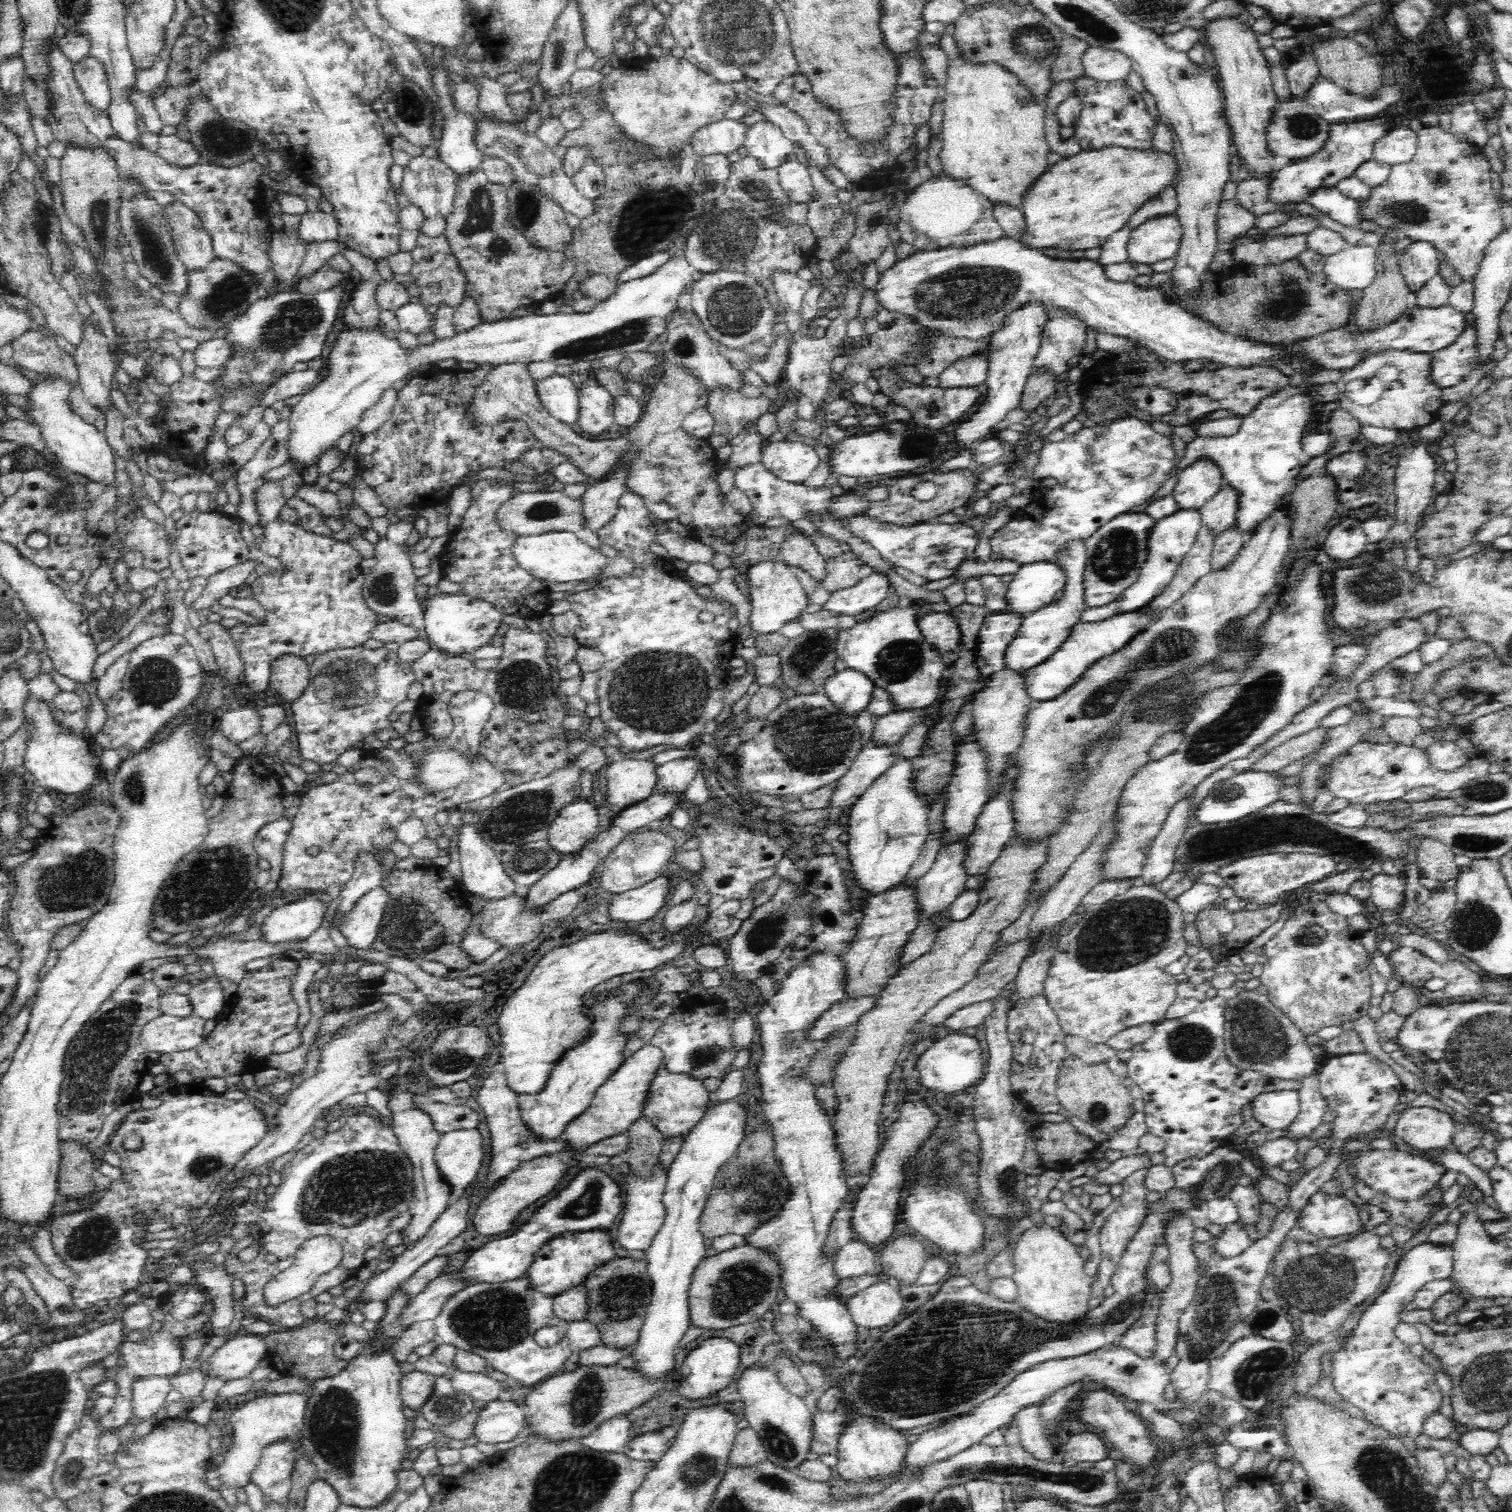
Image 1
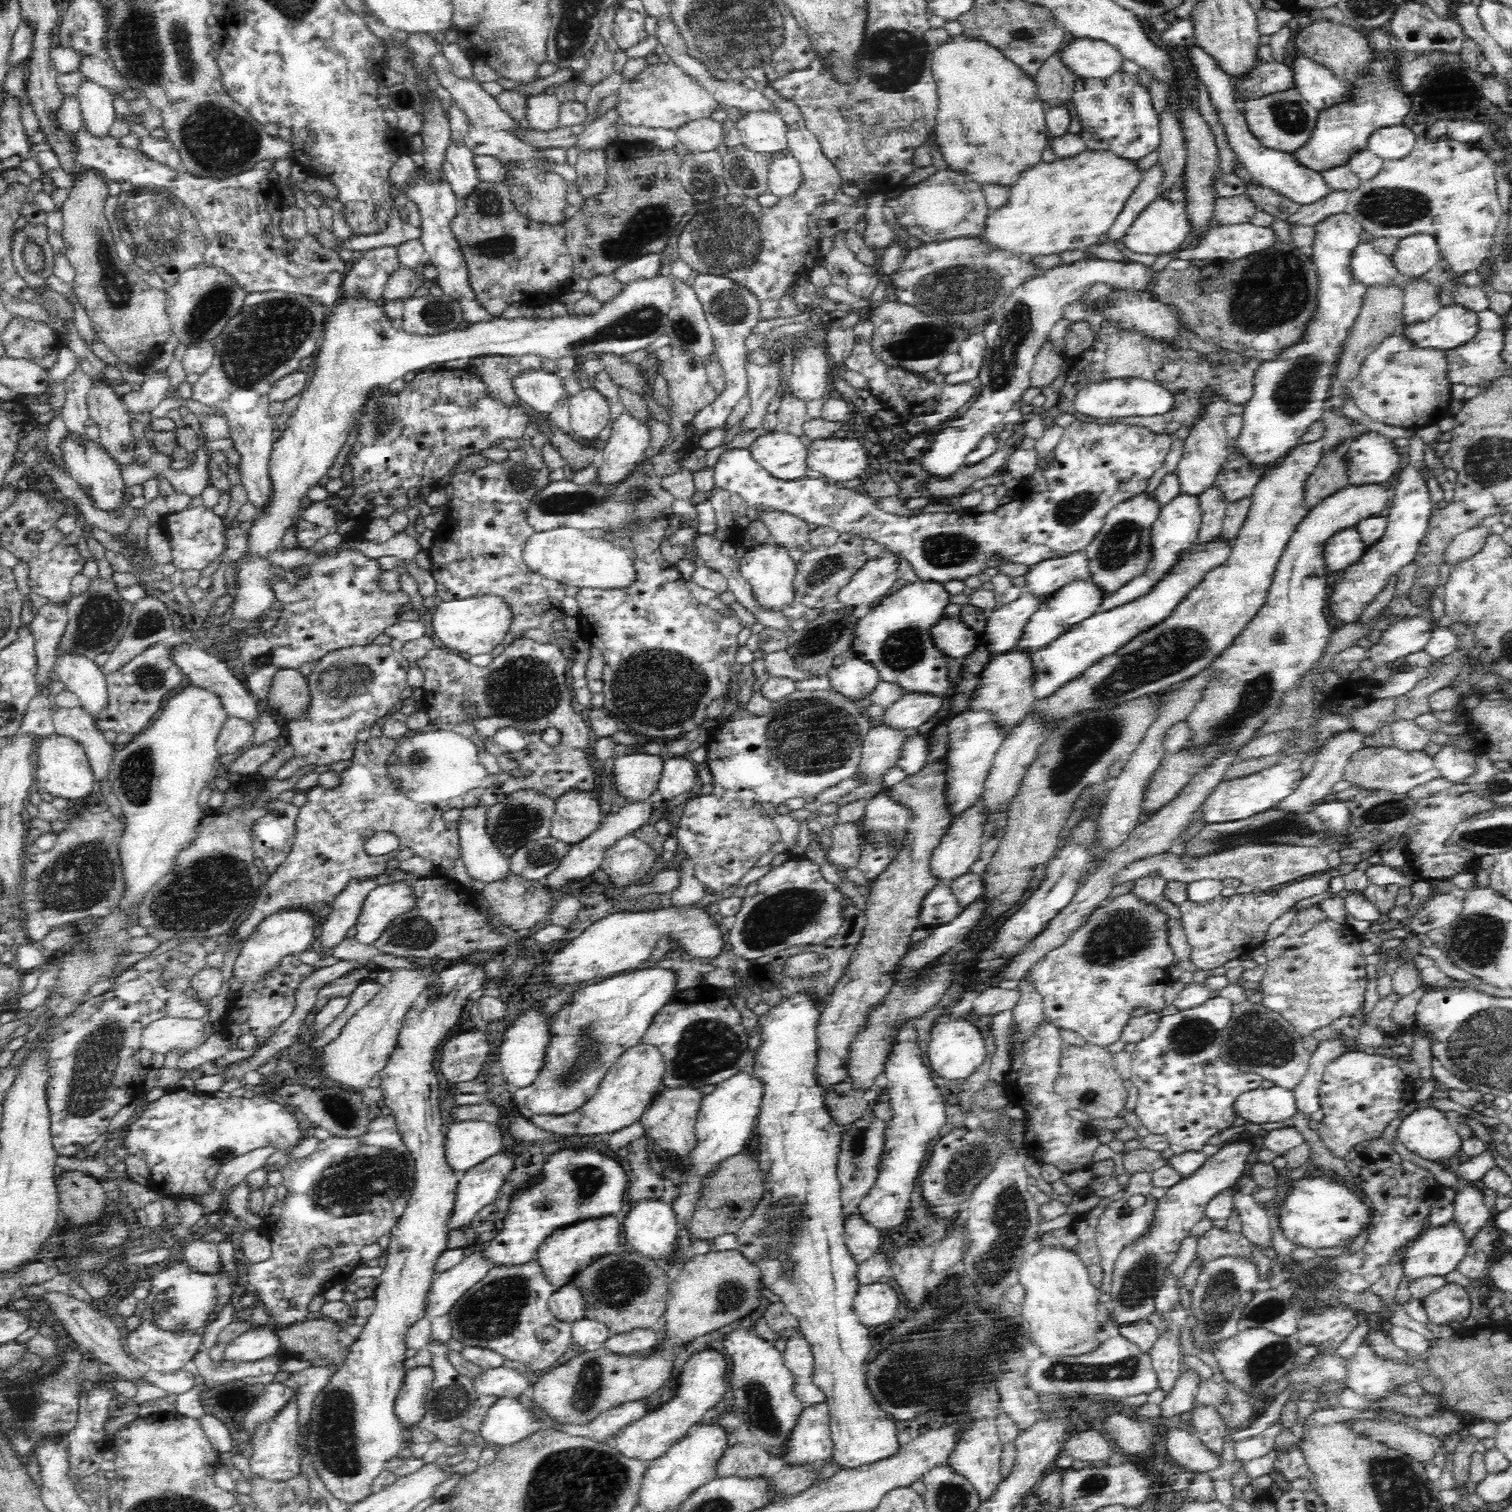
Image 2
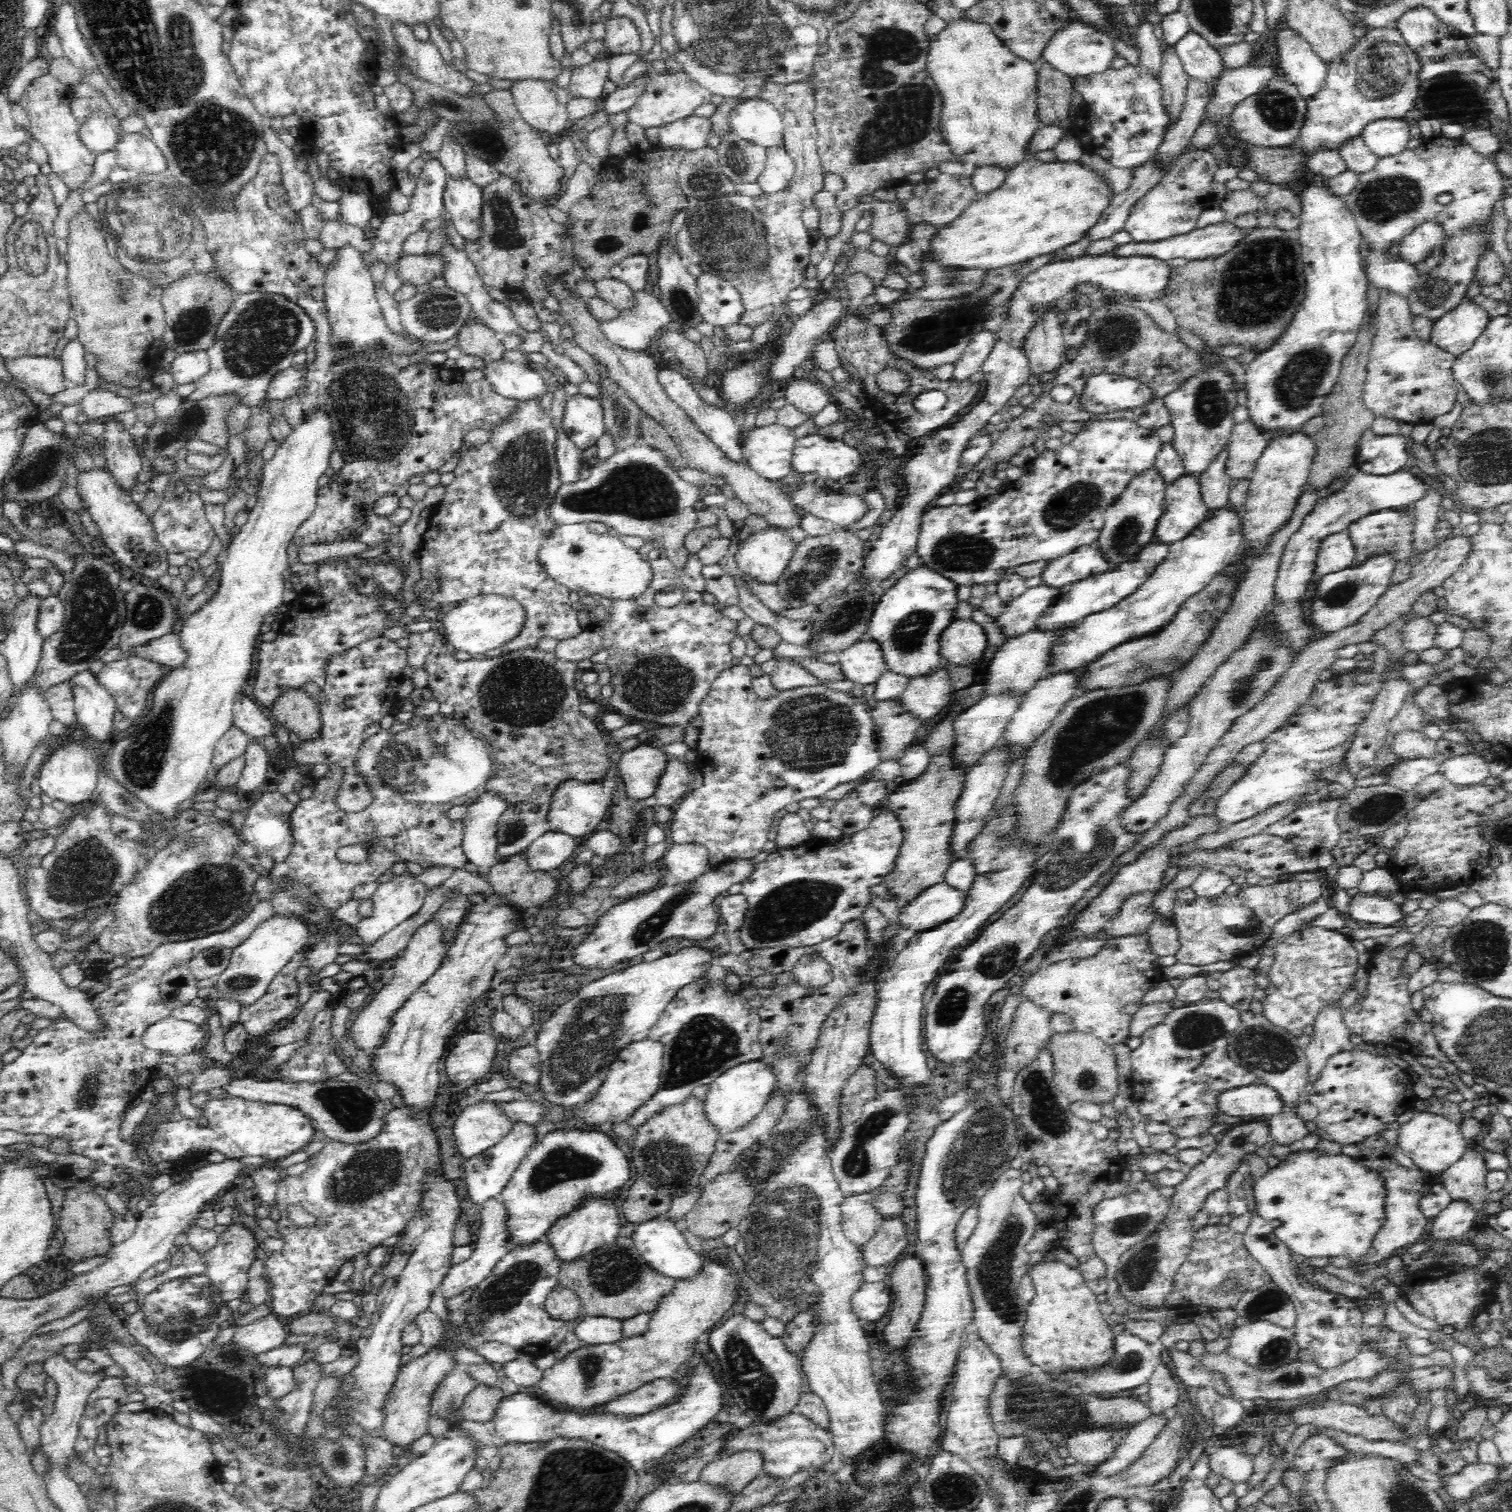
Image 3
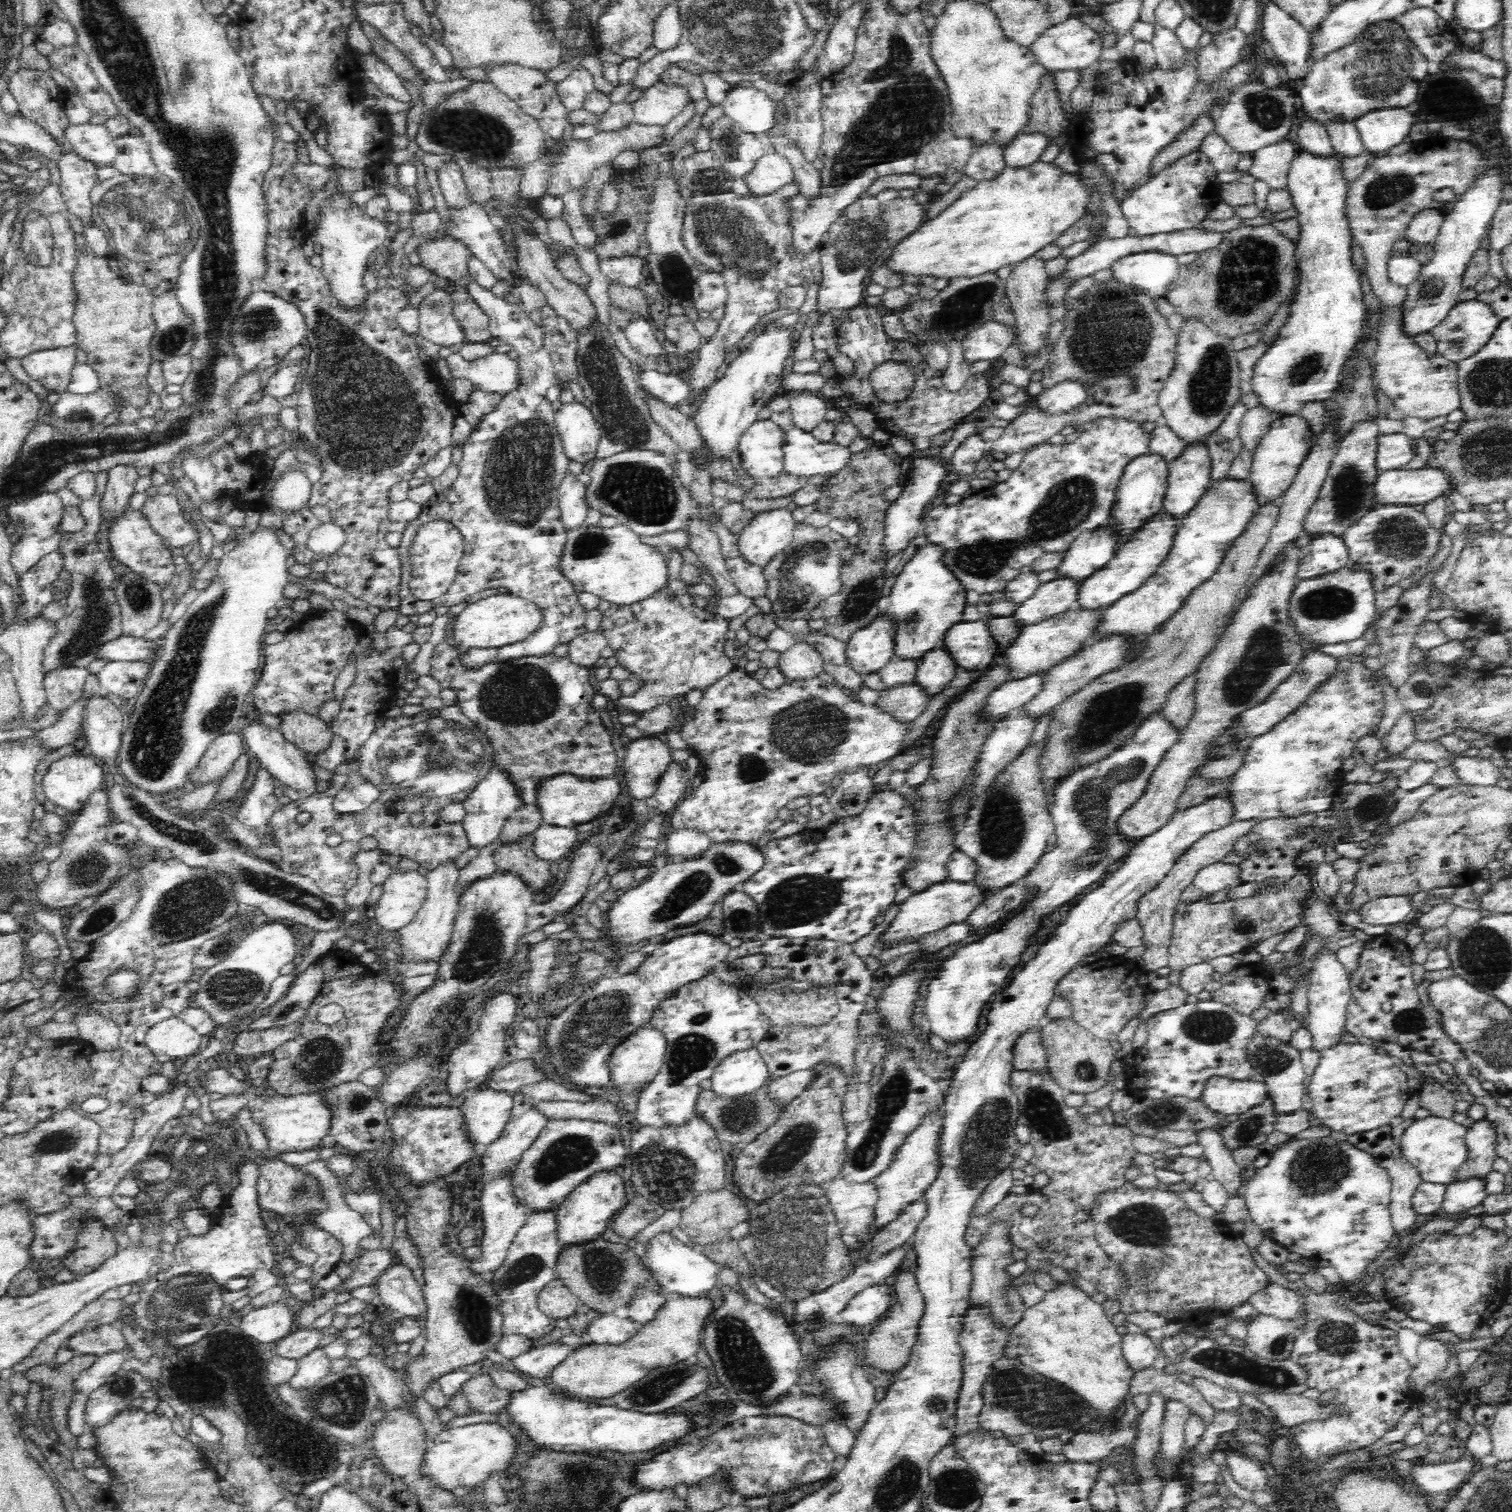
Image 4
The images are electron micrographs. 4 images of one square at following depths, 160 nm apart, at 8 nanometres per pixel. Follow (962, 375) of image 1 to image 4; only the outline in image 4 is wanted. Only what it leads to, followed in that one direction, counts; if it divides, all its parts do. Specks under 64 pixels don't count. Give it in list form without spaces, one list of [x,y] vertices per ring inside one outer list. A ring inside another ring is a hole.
[[[995,320],[972,330],[961,342],[964,364],[977,364],[982,360],[994,362],[1016,343],[1015,334],[1015,325],[1007,326]]]

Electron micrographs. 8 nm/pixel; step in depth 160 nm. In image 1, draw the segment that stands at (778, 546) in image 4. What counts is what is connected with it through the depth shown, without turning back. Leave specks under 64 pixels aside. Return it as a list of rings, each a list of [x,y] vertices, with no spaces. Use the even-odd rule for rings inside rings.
[[[766,562],[753,567],[749,571],[749,589],[751,616],[750,625],[758,635],[780,633],[782,626],[796,622],[802,617],[804,610],[811,604],[808,594],[796,578],[796,574],[784,562]]]

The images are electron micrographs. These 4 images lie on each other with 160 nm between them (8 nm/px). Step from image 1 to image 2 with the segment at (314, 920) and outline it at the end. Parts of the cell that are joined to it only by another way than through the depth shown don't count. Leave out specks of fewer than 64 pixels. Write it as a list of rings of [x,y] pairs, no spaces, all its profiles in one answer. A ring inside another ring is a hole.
[[[290,907],[268,915],[243,942],[240,954],[233,964],[234,977],[242,984],[244,981],[255,981],[278,965],[279,960],[288,954],[311,949],[315,940],[314,928],[314,918],[308,908]]]

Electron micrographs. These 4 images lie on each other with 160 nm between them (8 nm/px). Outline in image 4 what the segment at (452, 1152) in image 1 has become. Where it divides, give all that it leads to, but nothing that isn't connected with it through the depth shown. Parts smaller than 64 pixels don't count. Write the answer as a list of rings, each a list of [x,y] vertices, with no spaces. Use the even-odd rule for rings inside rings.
[[[487,1088],[465,1094],[459,1110],[473,1145],[483,1149],[498,1140],[510,1121],[512,1108],[513,1095],[510,1093]]]

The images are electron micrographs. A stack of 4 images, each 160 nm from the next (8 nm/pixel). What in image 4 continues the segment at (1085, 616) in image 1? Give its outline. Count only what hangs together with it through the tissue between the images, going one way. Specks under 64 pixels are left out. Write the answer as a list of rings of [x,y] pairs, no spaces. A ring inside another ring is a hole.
[[[1205,443],[1186,445],[1182,456],[1168,466],[1167,493],[1162,511],[1179,526],[1209,489],[1211,464]]]

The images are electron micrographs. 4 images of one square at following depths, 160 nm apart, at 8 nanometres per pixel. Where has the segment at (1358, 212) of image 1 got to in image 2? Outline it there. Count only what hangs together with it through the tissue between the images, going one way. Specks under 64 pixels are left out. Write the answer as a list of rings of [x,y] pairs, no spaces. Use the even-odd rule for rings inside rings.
[[[1193,45],[1188,50],[1188,61],[1194,66],[1194,72],[1207,84],[1210,90],[1210,99],[1213,107],[1219,115],[1219,123],[1224,128],[1228,144],[1242,167],[1252,176],[1253,180],[1266,188],[1290,198],[1301,205],[1310,205],[1328,198],[1333,190],[1324,180],[1324,176],[1314,173],[1313,170],[1302,168],[1296,163],[1296,157],[1288,153],[1280,152],[1262,146],[1256,136],[1252,135],[1246,120],[1240,115],[1238,103],[1233,99],[1233,86],[1227,74],[1216,64],[1213,58],[1204,52],[1199,46]]]

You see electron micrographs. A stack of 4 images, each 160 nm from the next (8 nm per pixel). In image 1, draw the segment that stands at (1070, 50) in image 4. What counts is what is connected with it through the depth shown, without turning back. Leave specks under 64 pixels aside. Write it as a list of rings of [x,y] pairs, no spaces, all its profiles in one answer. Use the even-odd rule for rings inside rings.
[[[1088,48],[1082,57],[1086,77],[1101,82],[1125,81],[1132,72],[1133,62],[1122,51],[1106,48]]]

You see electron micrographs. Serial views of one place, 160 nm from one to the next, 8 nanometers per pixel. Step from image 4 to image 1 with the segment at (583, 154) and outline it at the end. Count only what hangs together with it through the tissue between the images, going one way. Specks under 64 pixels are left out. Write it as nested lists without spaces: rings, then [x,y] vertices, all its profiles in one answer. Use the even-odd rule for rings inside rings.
[[[722,120],[705,128],[700,128],[692,140],[692,147],[698,155],[724,154],[743,152],[748,124],[742,120]]]

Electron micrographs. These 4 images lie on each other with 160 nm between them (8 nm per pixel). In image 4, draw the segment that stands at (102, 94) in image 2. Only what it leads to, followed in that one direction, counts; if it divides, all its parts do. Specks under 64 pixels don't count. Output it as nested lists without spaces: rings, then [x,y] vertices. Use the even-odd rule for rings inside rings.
[[[104,125],[71,126],[66,130],[65,136],[77,155],[94,162],[99,167],[111,166],[116,160],[118,148],[115,146],[115,137]]]

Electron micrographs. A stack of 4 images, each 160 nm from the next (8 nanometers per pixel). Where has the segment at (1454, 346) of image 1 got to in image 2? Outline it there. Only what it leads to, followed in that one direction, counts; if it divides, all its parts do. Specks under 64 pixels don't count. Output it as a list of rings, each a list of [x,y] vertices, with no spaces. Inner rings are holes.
[[[1489,308],[1477,312],[1478,322],[1476,334],[1464,344],[1456,348],[1448,349],[1445,354],[1446,363],[1445,378],[1452,385],[1465,384],[1486,386],[1490,381],[1502,376],[1510,375],[1508,366],[1500,358],[1505,335],[1505,322],[1502,316],[1498,316]]]

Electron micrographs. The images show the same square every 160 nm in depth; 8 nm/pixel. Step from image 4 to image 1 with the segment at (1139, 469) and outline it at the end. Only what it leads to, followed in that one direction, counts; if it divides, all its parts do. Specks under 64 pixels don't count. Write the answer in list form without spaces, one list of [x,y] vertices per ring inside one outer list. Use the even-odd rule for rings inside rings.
[[[1145,512],[1120,514],[1085,540],[1087,563],[1084,572],[1084,607],[1101,608],[1118,601],[1140,577],[1148,557],[1148,535],[1156,524]]]

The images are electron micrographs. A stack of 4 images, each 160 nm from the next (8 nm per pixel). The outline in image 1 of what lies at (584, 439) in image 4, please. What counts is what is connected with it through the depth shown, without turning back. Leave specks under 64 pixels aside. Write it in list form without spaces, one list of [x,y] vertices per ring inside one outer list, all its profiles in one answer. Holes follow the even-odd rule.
[[[591,375],[583,379],[577,391],[580,397],[579,429],[592,435],[606,432],[614,421],[614,397],[610,391]]]

